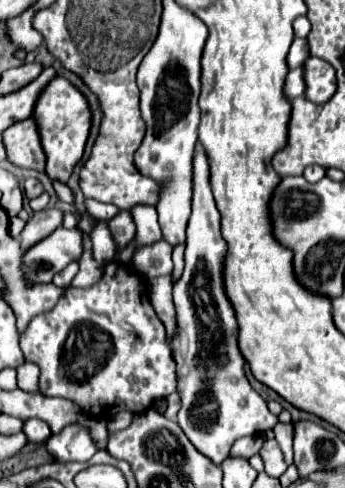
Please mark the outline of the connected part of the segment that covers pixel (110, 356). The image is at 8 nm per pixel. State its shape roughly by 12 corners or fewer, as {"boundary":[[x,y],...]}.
{"boundary":[[130,264],[20,334],[40,392],[92,416],[176,392]]}

